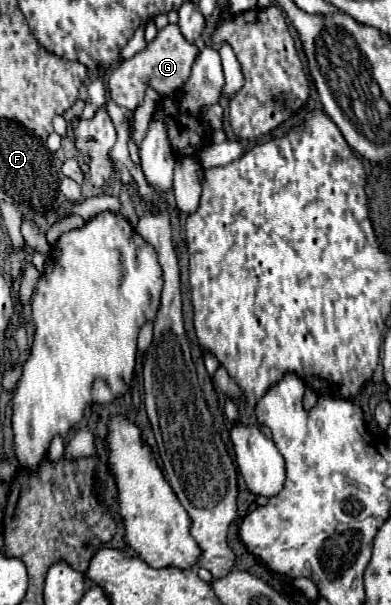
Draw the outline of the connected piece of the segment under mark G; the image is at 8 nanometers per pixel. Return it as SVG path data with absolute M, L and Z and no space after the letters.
M168 25L168 27L158 31L156 39L152 43L148 43L148 47L144 51L140 51L134 57L118 63L110 71L110 79L108 79L110 95L116 101L116 105L126 107L128 111L134 111L138 107L138 103L144 99L144 91L148 85L154 87L162 97L174 95L188 81L192 63L196 61L196 55L198 55L196 45L184 41L178 25Z

